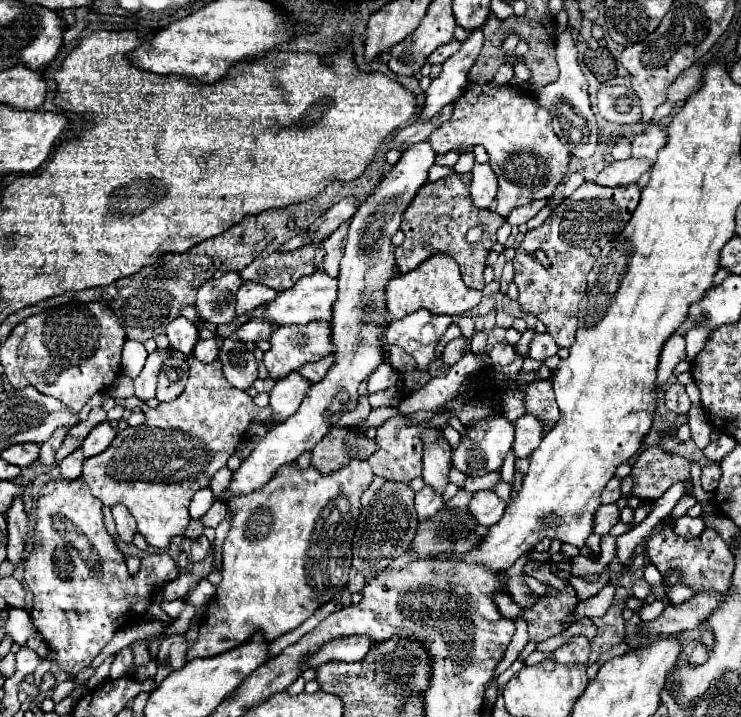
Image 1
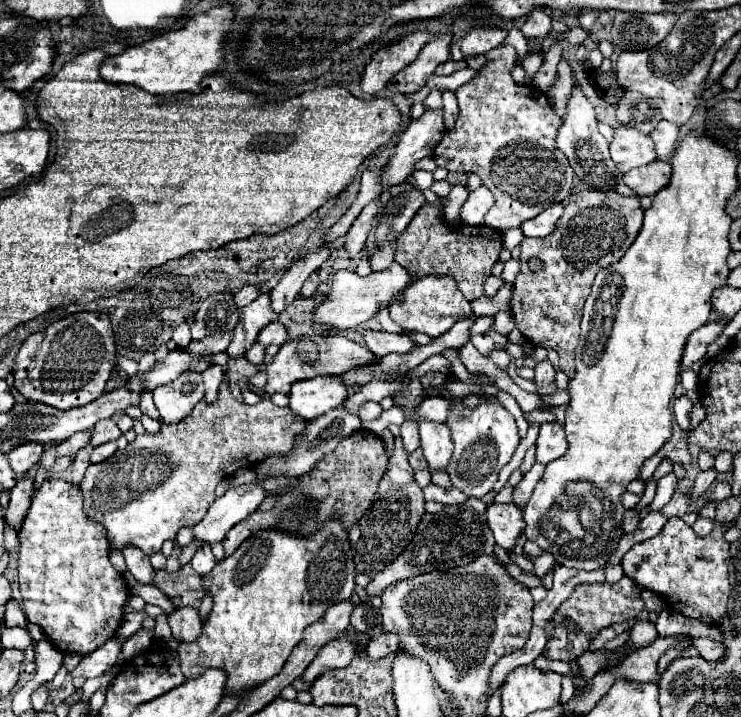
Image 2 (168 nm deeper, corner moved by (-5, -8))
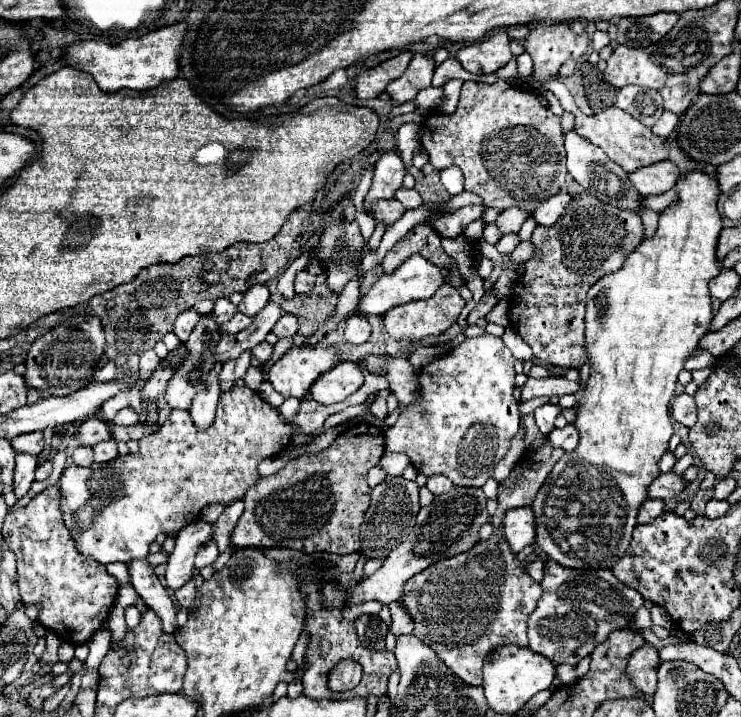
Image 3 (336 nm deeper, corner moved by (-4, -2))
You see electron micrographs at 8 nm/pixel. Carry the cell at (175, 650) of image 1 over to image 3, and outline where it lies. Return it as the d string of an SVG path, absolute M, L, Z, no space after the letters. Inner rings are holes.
M190 580L186 586L182 586L182 590L176 590L174 596L176 596L180 608L192 610L194 608L194 600L196 600L196 586L194 586L194 582Z

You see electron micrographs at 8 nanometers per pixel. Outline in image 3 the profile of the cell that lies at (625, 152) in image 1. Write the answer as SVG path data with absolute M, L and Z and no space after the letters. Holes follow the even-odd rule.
M616 106L600 110L594 116L584 116L584 114L576 112L574 128L578 130L578 134L590 138L590 142L600 146L606 152L606 156L612 158L616 164L620 164L626 172L634 172L640 166L650 166L654 162L666 160L668 152L670 152L670 142L668 140L654 136L648 126L640 124L636 118L618 110Z

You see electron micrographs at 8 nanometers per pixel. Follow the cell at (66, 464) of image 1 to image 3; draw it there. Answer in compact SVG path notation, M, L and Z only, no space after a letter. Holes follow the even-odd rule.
M88 446L76 448L76 450L72 452L72 462L74 462L76 466L90 466L90 464L94 462L94 458L92 458L92 448L88 448Z

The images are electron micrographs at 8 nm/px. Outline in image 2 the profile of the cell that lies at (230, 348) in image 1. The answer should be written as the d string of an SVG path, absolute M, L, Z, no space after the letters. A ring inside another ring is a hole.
M255 342L255 344L245 352L245 358L247 358L251 364L261 366L261 364L263 364L263 358L265 358L265 346L261 346L259 342Z

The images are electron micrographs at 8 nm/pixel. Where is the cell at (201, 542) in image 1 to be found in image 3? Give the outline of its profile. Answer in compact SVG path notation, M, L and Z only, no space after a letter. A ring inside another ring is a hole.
M206 542L206 546L202 546L202 550L198 550L194 566L200 570L200 568L204 568L204 566L214 564L216 558L218 558L218 554L220 554L220 552L218 552L218 548L216 548L216 542Z

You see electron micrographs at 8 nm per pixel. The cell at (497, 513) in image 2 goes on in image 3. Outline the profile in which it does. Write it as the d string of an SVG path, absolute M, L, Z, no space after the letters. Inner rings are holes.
M514 508L504 514L502 534L510 544L510 550L518 554L524 546L534 542L534 514L530 508Z

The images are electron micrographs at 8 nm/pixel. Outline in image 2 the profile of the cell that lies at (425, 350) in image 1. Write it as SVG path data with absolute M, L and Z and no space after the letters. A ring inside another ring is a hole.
M361 330L361 336L365 340L365 346L373 354L377 354L377 356L387 356L391 352L405 354L411 348L415 348L415 344L411 342L411 338L405 336L405 334L389 334L389 332L377 332L377 330Z

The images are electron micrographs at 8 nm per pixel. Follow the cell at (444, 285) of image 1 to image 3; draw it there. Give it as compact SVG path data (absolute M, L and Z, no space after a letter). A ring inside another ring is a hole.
M442 284L436 290L436 294L426 300L414 300L410 304L402 304L402 306L388 310L384 314L384 326L386 326L386 332L394 340L420 340L426 336L440 336L458 320L464 306L466 306L466 302L462 300L462 296L458 294L458 290L454 286Z

